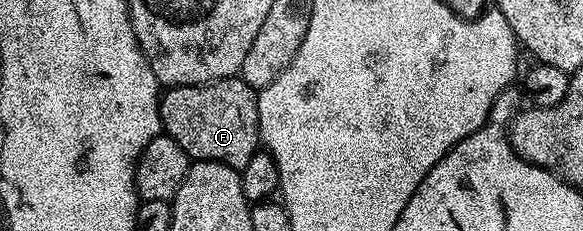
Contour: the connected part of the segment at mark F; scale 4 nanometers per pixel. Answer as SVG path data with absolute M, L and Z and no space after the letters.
M240 77L217 79L215 83L204 83L201 87L171 87L163 90L158 100L158 112L162 118L163 132L170 135L191 160L220 161L229 167L241 169L248 165L248 161L252 161L255 151L259 150L258 96L255 88L249 87Z

